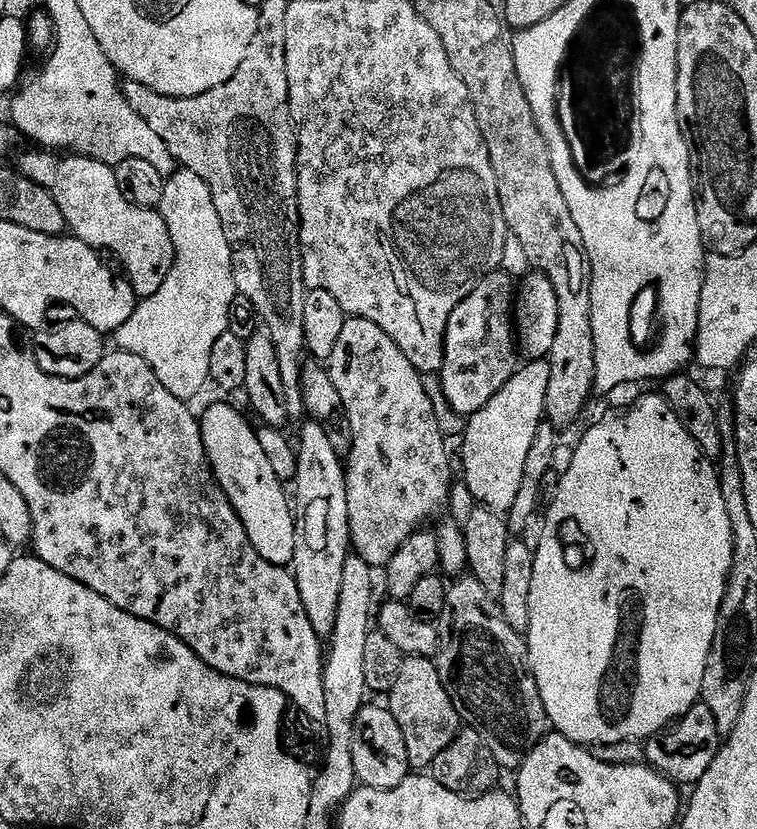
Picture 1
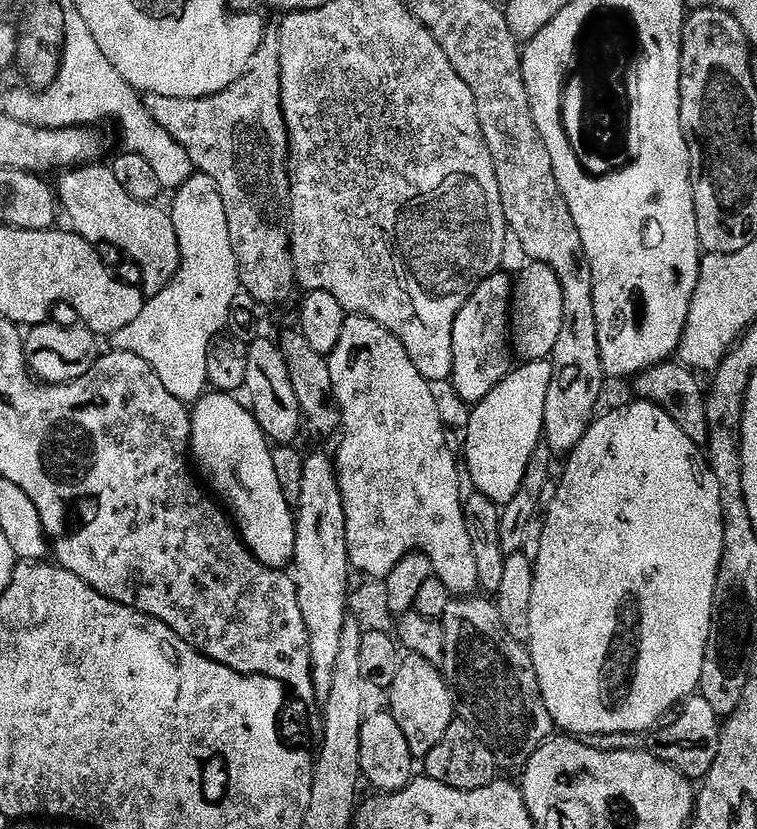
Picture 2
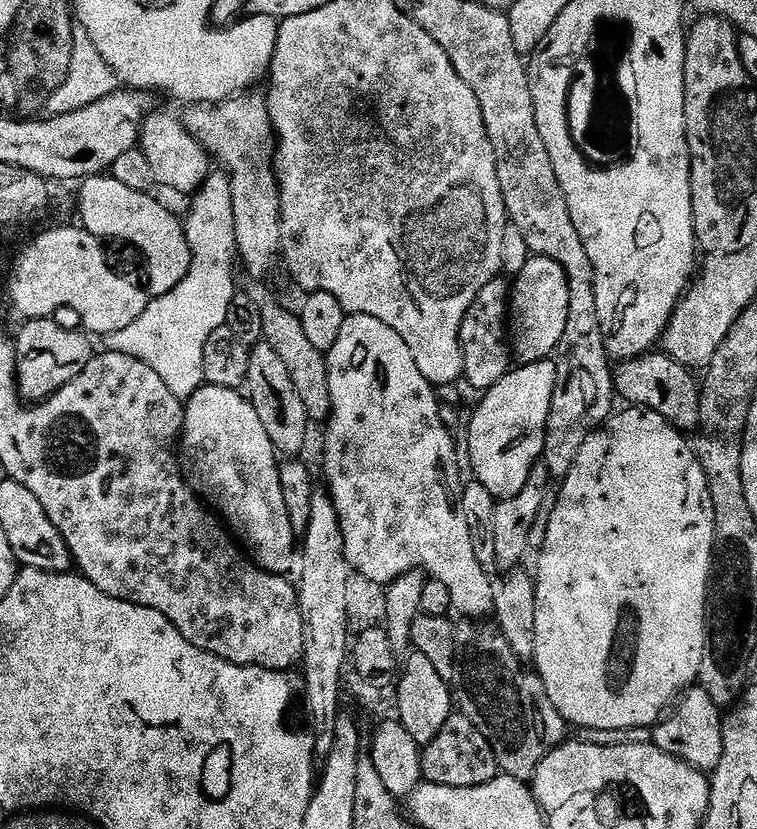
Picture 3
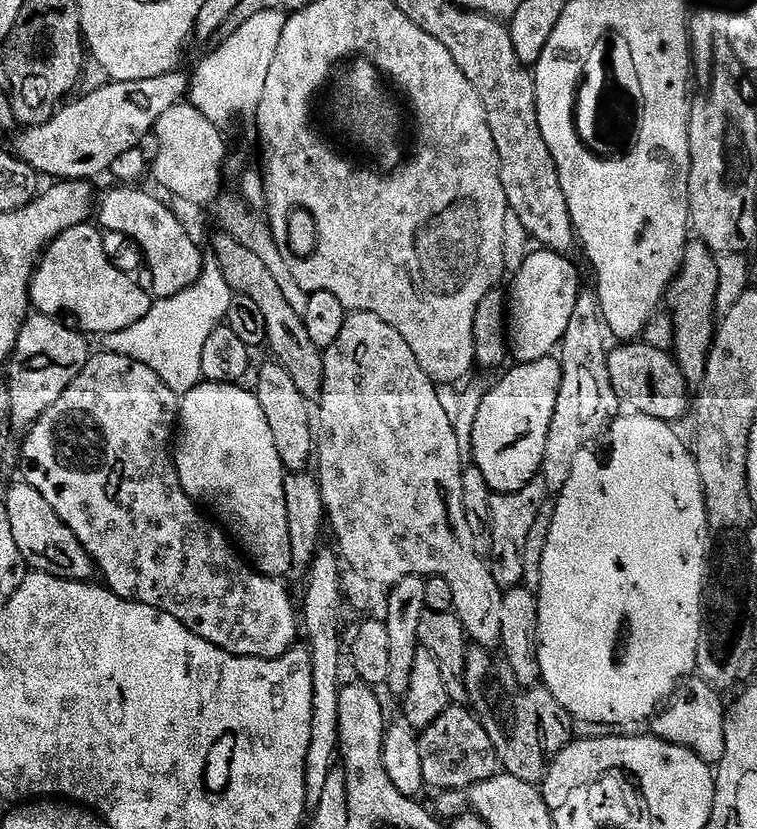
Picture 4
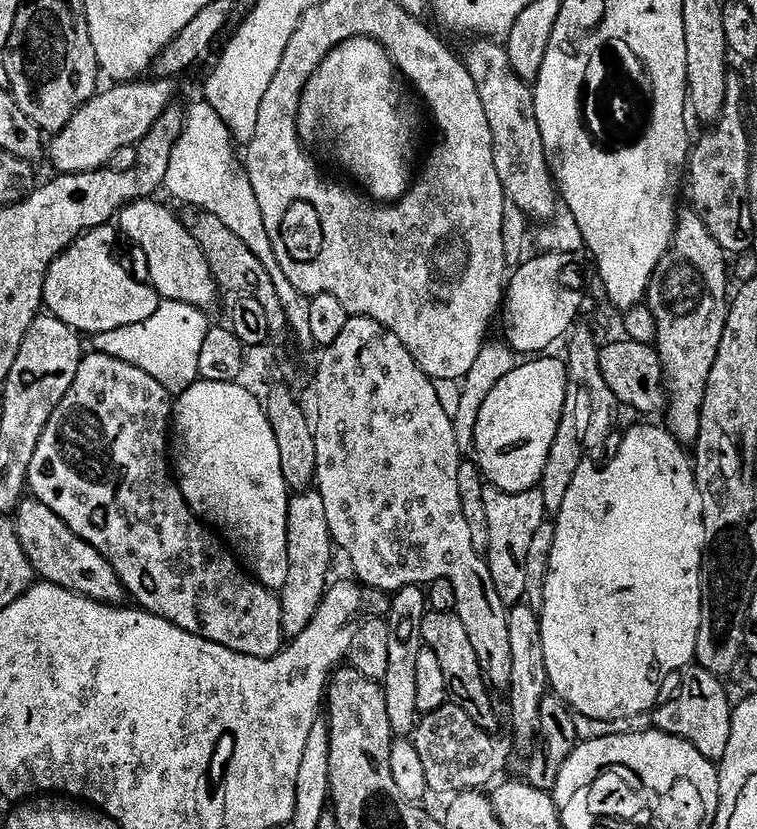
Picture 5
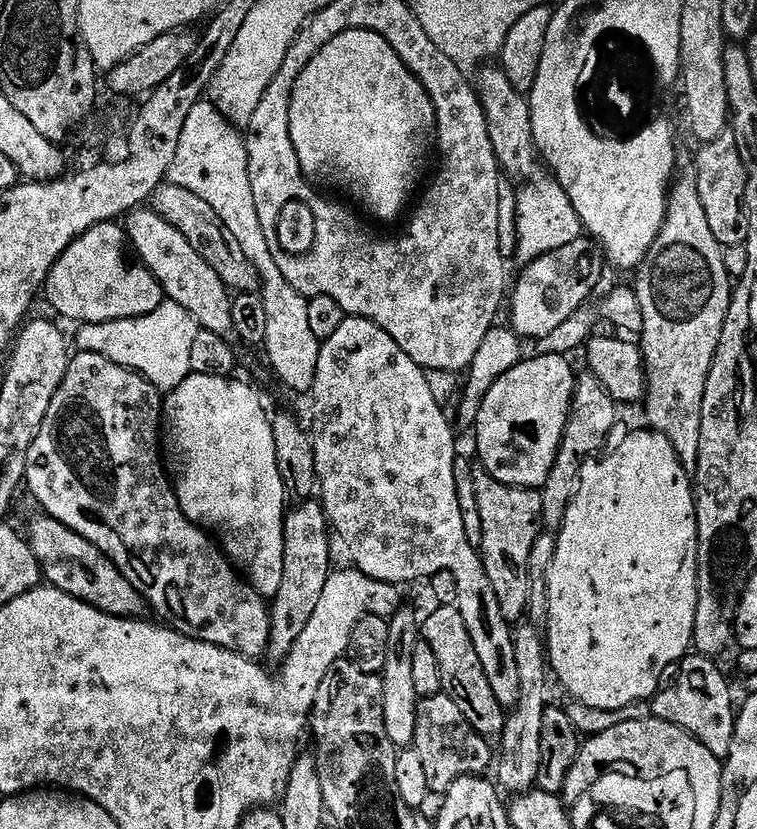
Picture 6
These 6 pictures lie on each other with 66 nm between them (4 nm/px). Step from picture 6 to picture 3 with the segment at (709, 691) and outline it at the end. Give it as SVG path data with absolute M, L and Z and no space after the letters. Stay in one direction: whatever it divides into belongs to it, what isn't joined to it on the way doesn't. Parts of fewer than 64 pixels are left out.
M693 686L683 693L675 708L671 715L661 719L651 729L651 743L655 744L658 750L694 766L699 772L711 774L718 766L718 762L722 762L724 745L722 709L714 702L714 698L710 698L710 694L706 694L706 690L699 686Z

